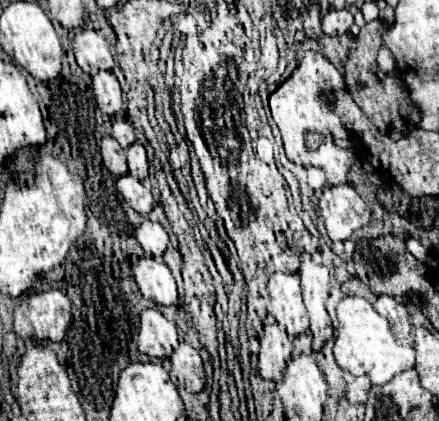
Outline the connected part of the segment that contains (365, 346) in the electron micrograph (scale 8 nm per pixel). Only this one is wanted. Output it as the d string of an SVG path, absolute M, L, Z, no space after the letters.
M344 297L338 303L336 311L338 311L338 331L336 331L336 343L334 343L334 357L336 357L336 363L338 363L340 369L350 371L352 375L368 375L372 379L372 385L386 385L394 375L414 367L414 347L396 343L386 317L376 313L374 307L366 299Z

